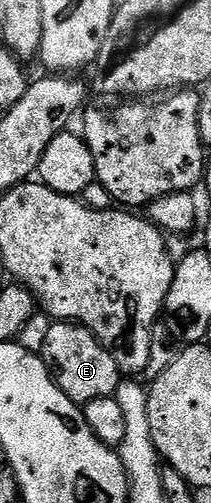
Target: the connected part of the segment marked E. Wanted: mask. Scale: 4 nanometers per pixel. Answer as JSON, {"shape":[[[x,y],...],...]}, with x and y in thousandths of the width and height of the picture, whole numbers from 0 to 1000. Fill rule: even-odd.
{"shape":[[[261,638],[237,646],[204,666],[194,712],[289,781],[379,805],[540,785],[573,759],[573,740],[555,718],[450,676],[445,662],[332,638]]]}

